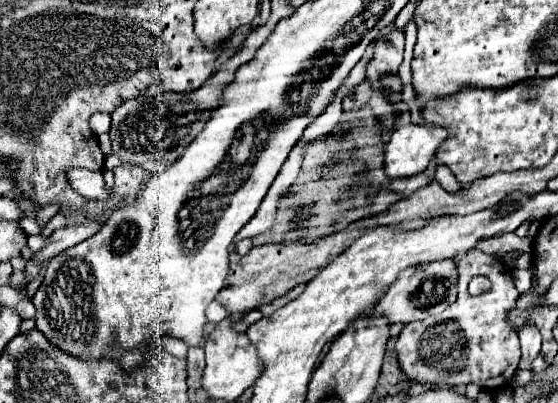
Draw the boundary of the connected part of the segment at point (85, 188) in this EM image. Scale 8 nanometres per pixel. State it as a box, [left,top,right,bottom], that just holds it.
[66,168,110,200]

